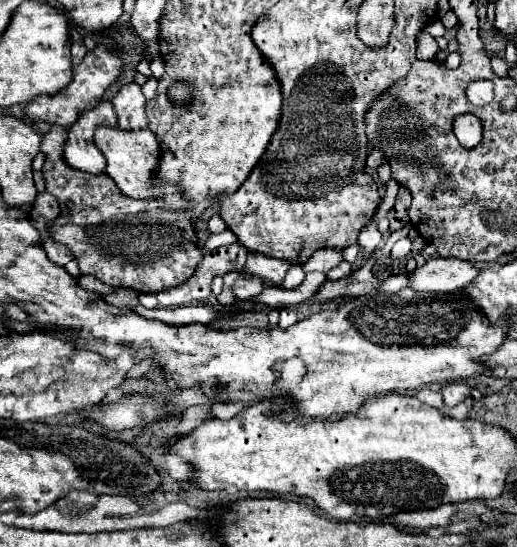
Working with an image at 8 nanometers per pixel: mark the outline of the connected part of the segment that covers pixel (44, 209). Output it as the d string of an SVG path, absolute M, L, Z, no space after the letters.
M42 191L42 193L38 193L36 201L32 203L30 219L32 221L52 221L58 213L60 213L60 207L58 207L56 197L50 195L48 191Z

